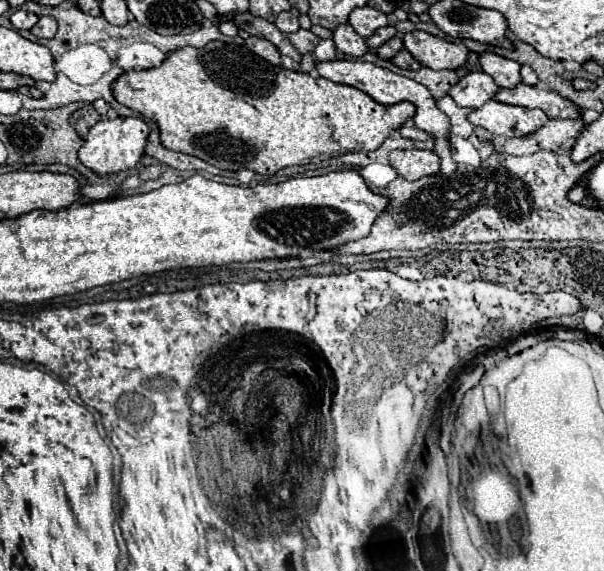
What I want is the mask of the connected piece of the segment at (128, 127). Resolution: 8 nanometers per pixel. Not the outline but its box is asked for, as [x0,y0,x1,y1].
[79,118,149,176]

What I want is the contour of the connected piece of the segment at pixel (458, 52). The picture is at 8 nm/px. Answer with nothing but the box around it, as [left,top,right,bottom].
[403,32,469,70]

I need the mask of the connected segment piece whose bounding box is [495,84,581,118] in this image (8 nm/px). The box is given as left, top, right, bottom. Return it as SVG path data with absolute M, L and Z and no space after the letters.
M519 84L513 90L499 90L495 94L495 100L505 104L519 104L525 108L539 108L549 118L581 118L579 106L575 106L565 96L559 96L557 92L551 92L541 86Z

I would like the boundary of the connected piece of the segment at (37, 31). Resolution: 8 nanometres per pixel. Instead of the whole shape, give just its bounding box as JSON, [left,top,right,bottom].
[31,16,57,38]

